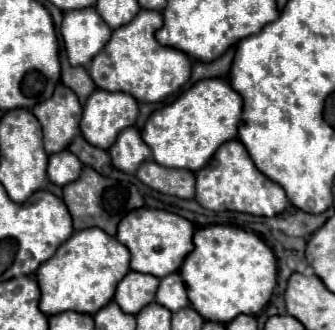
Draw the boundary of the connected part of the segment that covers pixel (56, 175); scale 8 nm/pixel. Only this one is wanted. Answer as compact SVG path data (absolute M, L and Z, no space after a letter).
M60 151L48 159L48 179L54 185L64 187L76 181L80 177L80 171L82 171L80 159L70 151Z

